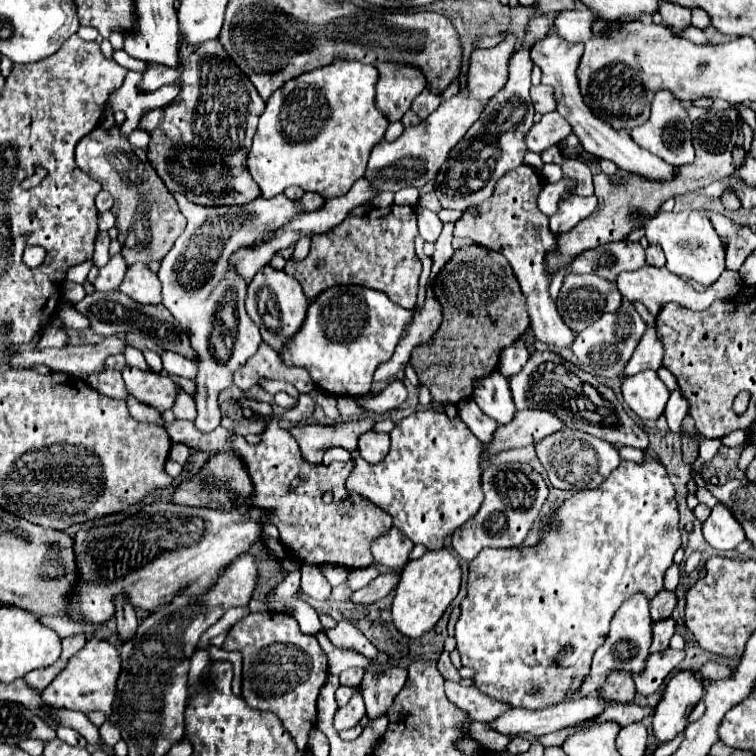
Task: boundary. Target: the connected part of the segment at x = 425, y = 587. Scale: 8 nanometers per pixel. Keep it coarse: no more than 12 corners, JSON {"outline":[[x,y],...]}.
{"outline":[[447,548],[407,562],[395,628],[421,638],[455,600],[461,566]]}

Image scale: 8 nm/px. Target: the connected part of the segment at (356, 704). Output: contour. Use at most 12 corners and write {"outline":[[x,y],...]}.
{"outline":[[361,694],[335,712],[333,728],[337,732],[353,728],[365,716]]}

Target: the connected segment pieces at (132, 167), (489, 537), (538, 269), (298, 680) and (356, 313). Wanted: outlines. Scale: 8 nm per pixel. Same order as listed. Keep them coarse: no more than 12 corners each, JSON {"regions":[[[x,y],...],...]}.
{"regions":[[[117,126],[79,142],[115,200],[121,256],[163,260],[187,222]],[[489,464],[485,500],[453,540],[463,560],[519,546],[549,488],[529,464]],[[521,164],[469,206],[455,236],[499,250],[525,296],[535,338],[573,332],[549,296],[559,234],[537,210],[545,178]],[[281,612],[249,614],[243,700],[279,716],[299,750],[317,724],[327,656]],[[333,286],[281,348],[337,398],[371,390],[413,310]]]}

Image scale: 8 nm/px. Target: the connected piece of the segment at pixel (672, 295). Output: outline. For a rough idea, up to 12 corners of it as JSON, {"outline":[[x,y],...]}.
{"outline":[[649,264],[615,280],[627,300],[657,316],[667,302],[707,310],[735,296],[741,278],[725,270],[697,292],[665,266]]}

